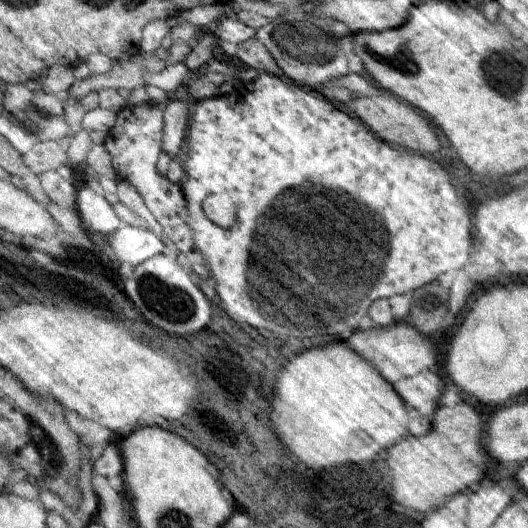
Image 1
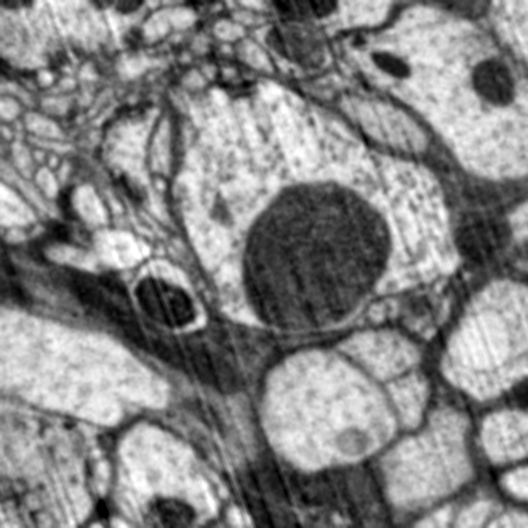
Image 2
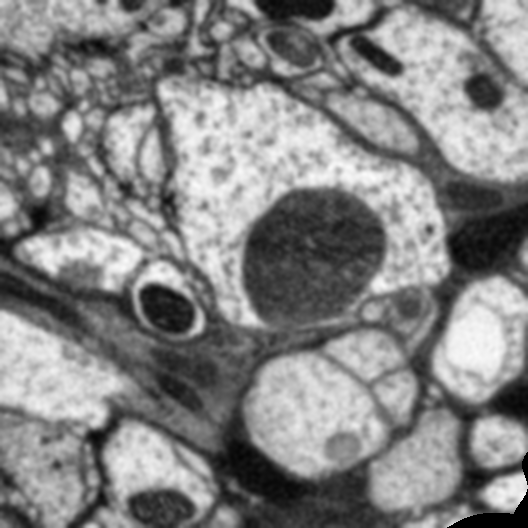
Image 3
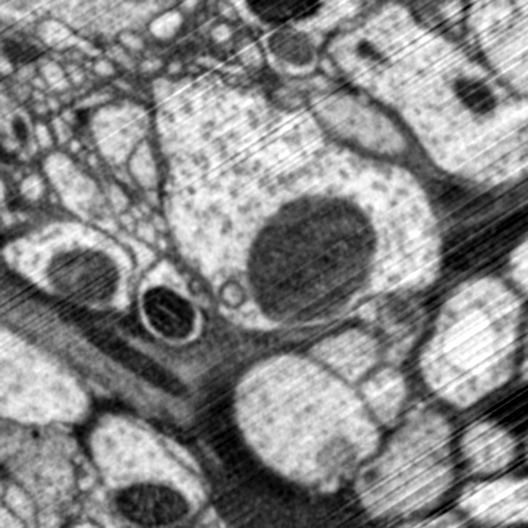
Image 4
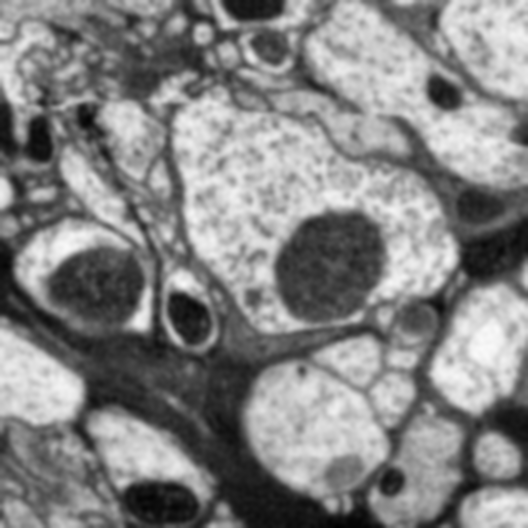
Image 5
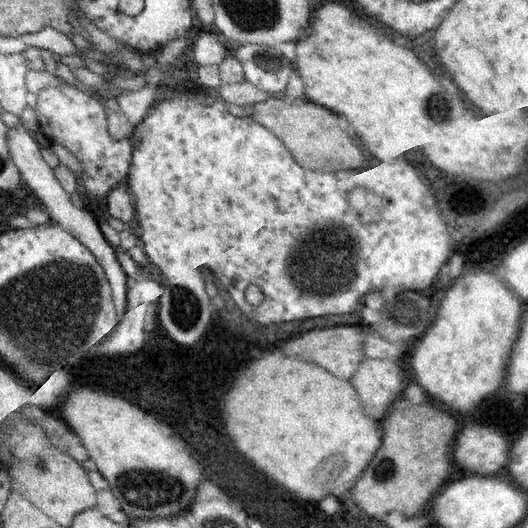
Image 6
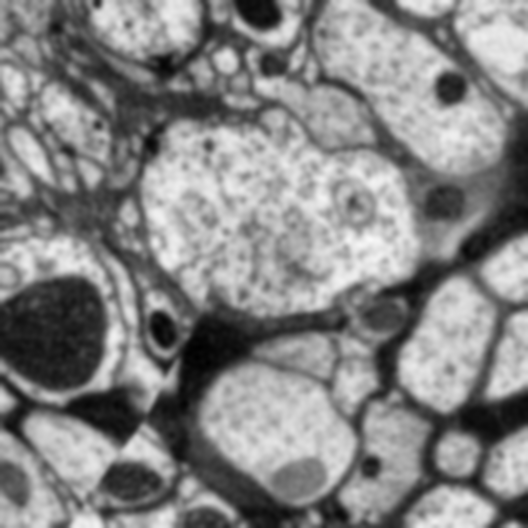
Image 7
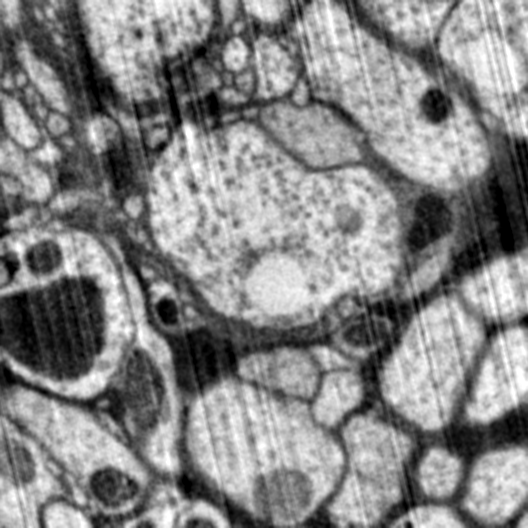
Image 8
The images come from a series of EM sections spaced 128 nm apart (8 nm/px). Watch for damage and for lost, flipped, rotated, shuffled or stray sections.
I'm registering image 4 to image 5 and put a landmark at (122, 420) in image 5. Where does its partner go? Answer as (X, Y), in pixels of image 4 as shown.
(102, 418)

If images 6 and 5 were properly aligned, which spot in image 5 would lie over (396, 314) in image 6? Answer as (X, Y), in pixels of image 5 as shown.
(399, 326)

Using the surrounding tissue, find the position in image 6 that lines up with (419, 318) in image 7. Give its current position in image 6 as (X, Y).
(430, 322)

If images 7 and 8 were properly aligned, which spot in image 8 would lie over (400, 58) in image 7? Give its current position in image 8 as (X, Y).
(394, 72)

